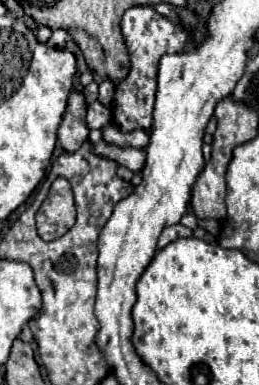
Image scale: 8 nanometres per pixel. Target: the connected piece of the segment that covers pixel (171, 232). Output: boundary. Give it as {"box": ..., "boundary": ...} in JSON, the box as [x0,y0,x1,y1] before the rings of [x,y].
{"box":[157,223,193,251],"boundary":[[[177,223],[177,225],[169,225],[169,227],[165,227],[163,233],[161,233],[159,243],[157,243],[157,249],[161,251],[161,249],[163,249],[165,245],[169,245],[171,241],[175,241],[175,239],[179,239],[179,237],[191,237],[191,235],[193,235],[193,231],[187,229],[187,227],[183,227],[181,223]]]}

